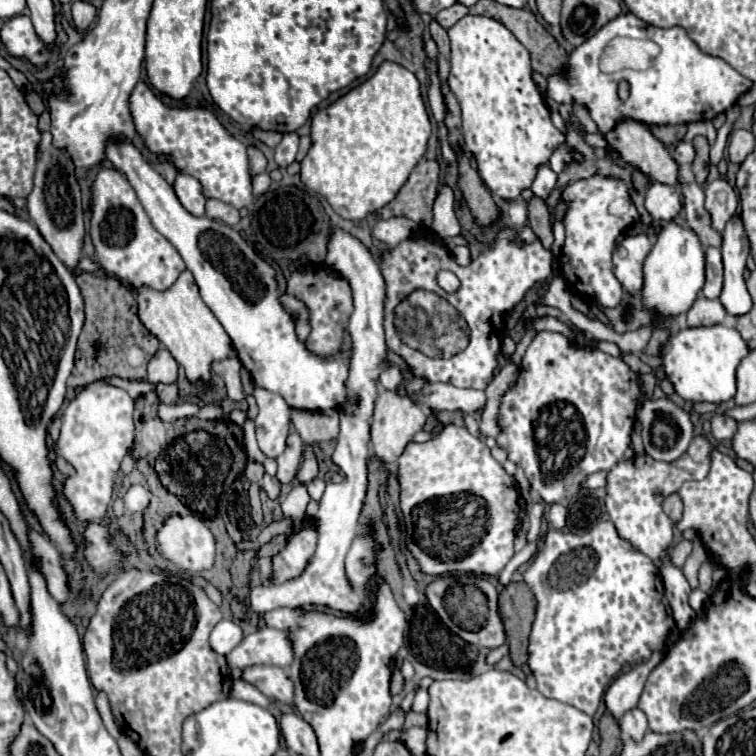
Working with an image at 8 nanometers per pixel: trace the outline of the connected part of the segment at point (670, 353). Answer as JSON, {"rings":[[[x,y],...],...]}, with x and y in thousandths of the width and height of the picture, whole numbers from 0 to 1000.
{"rings":[[[942,430],[942,433],[905,433],[873,459],[878,496],[889,504],[892,517],[905,530],[934,530],[958,533],[974,520],[974,485],[989,470],[987,451],[971,433]]]}

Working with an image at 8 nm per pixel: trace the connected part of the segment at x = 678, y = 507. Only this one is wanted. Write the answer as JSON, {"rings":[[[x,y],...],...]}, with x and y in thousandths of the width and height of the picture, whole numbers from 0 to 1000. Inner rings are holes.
{"rings":[[[889,652],[886,657],[881,657],[881,663],[878,663],[878,679],[881,679],[892,692],[897,692],[897,689],[902,687],[902,660],[899,660],[894,652]]]}

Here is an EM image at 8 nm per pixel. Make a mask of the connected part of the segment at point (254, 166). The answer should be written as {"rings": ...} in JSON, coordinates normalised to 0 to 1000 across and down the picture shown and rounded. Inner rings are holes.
{"rings":[[[328,194],[328,208],[331,208],[331,229],[333,231],[341,231],[352,224],[352,208],[339,194]]]}

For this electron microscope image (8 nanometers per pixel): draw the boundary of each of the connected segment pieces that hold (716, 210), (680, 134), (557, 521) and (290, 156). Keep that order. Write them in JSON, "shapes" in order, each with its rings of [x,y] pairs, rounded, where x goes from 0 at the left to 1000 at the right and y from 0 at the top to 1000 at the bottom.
{"shapes":[[[[947,237],[937,242],[931,258],[934,258],[934,279],[939,282],[939,298],[944,306],[955,306],[960,292],[976,276],[976,258],[960,242],[960,237]]],[[[854,165],[865,181],[870,181],[878,192],[894,192],[905,184],[907,179],[907,165],[878,165],[878,168],[870,168],[870,165]]],[[[733,665],[728,668],[728,676],[725,676],[725,692],[733,697],[733,700],[743,700],[749,694],[749,671],[741,668],[741,665]]],[[[378,176],[373,187],[365,194],[365,216],[370,224],[378,224],[389,210],[394,200],[394,179],[392,176]]]]}

